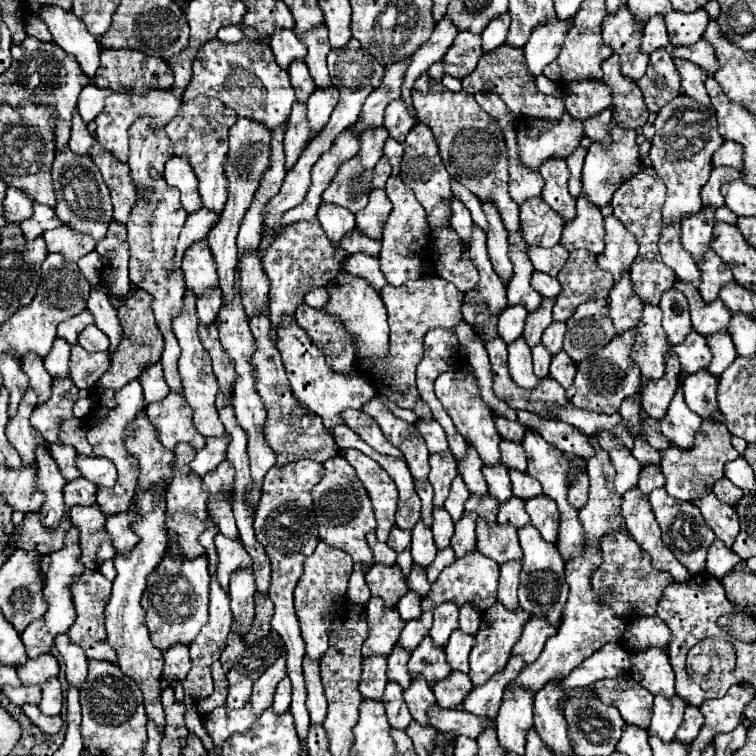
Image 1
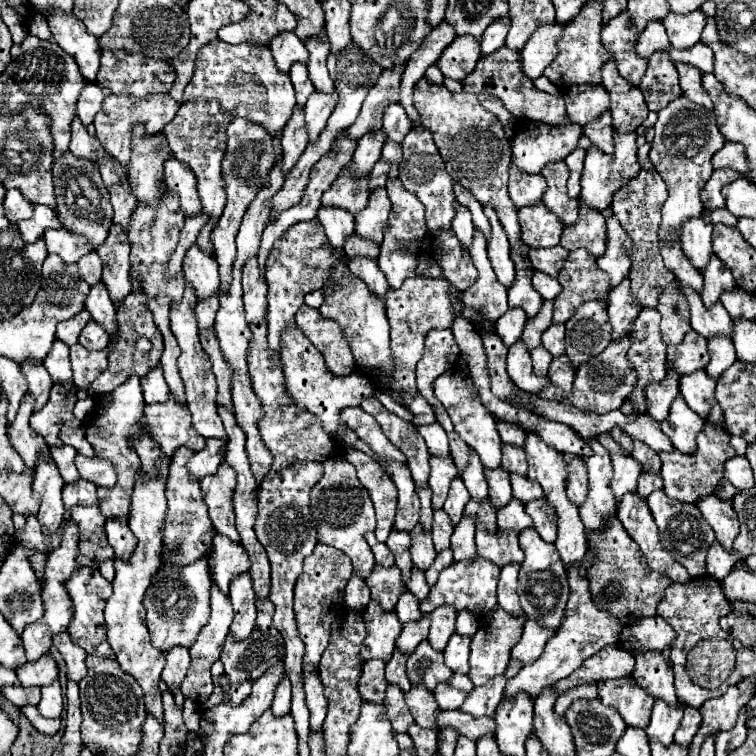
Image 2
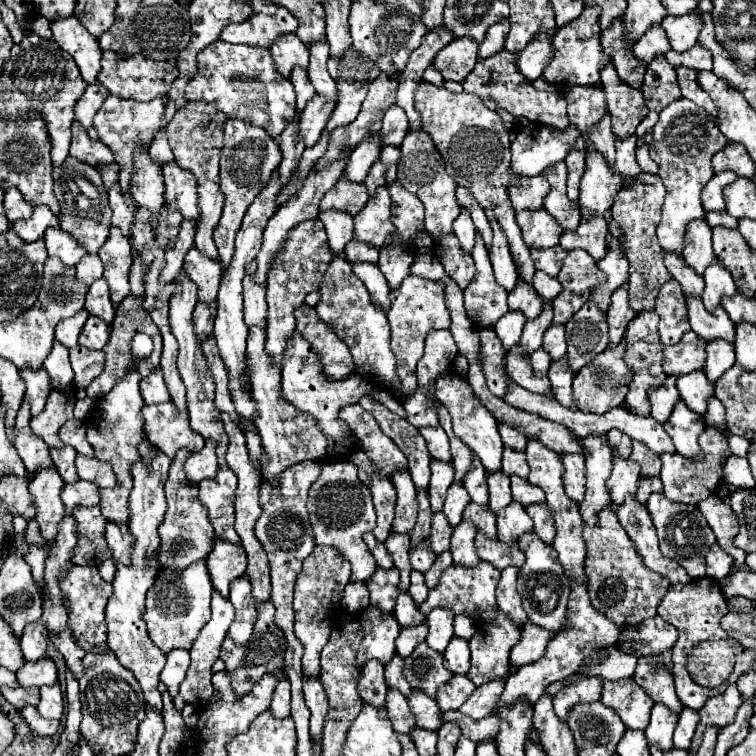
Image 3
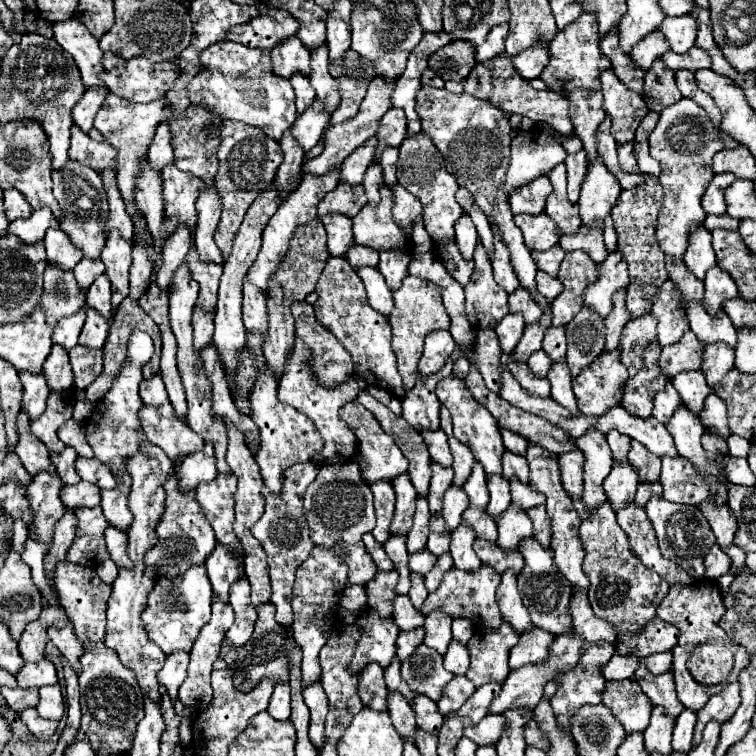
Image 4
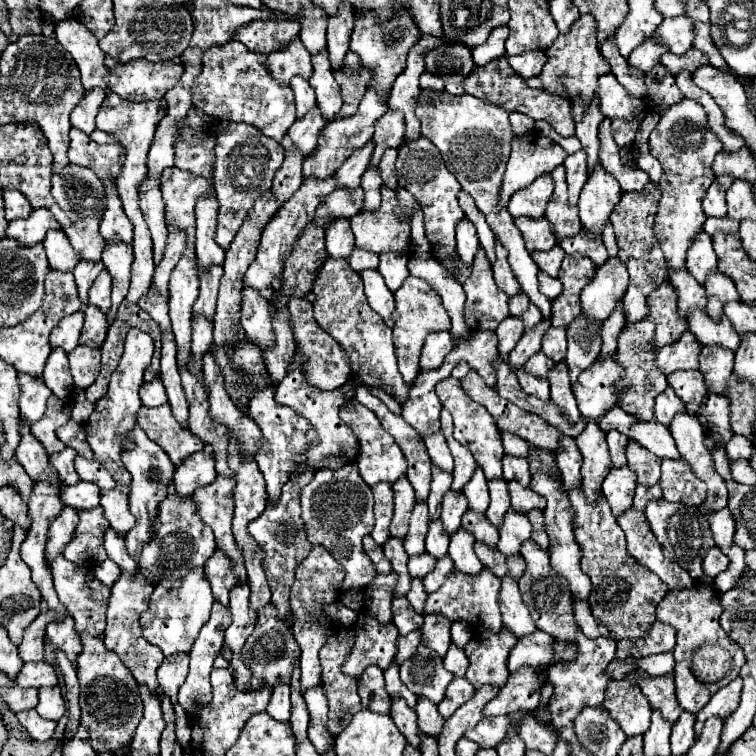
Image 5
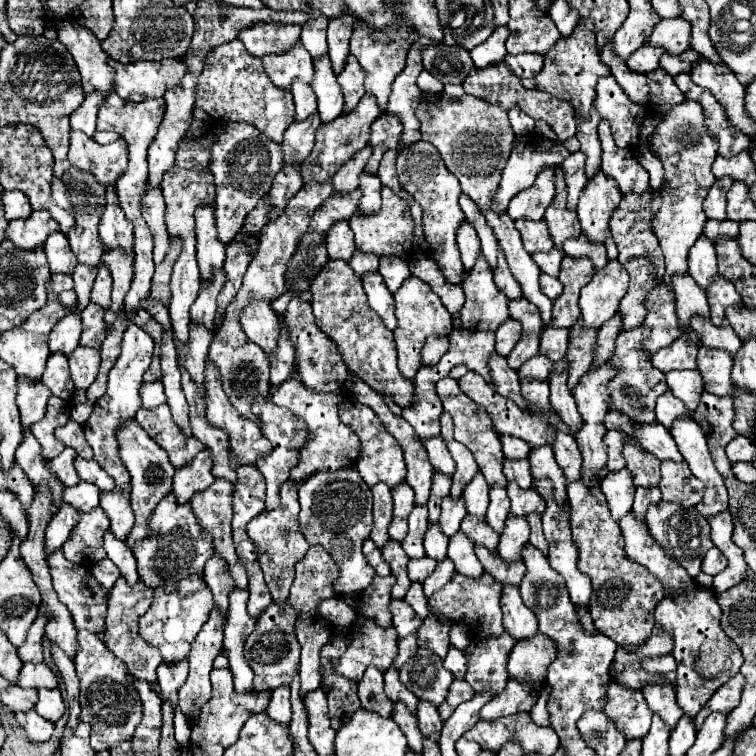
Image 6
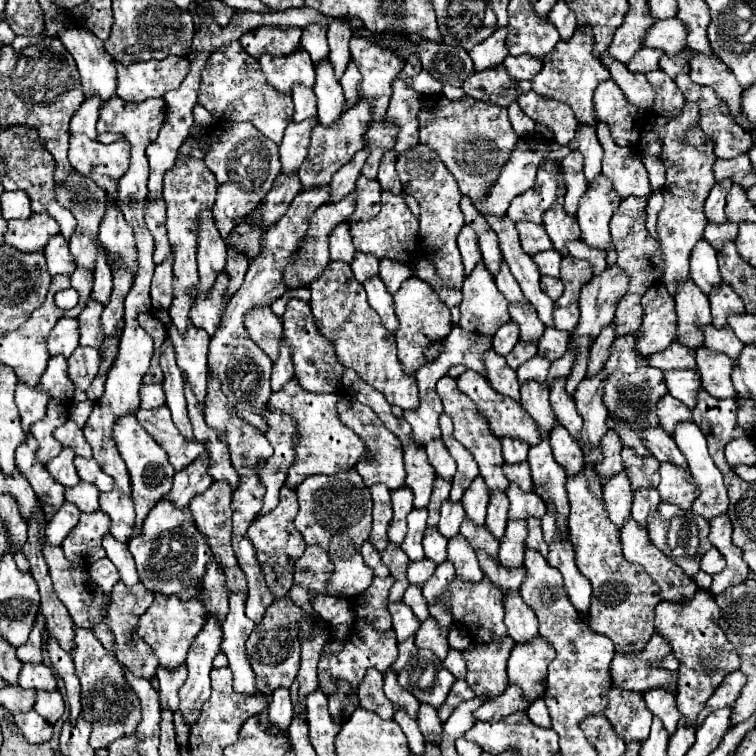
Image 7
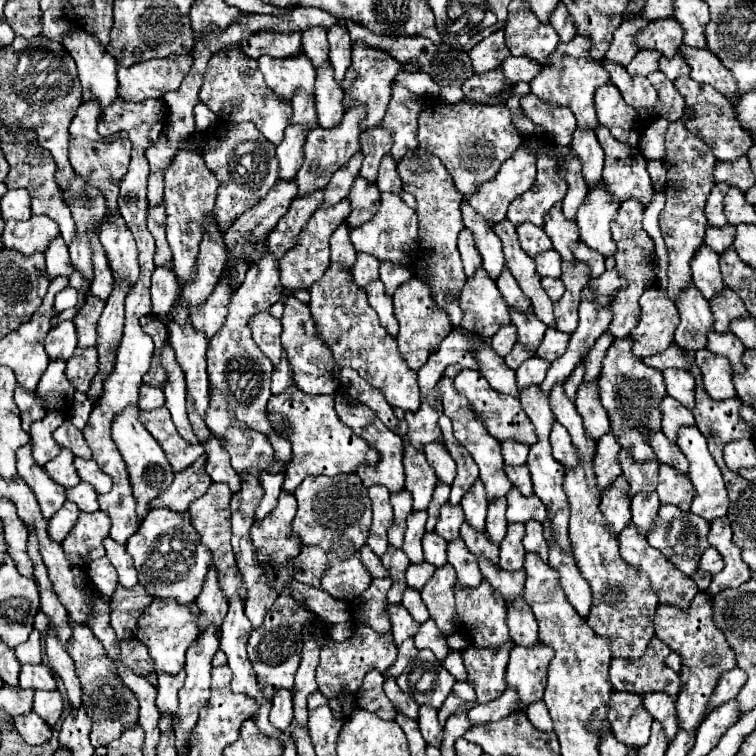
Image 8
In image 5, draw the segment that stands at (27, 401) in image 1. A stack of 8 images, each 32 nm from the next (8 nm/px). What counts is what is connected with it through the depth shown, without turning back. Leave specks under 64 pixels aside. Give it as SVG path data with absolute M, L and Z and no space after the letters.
M20 424L20 430L22 430L20 432L22 440L16 448L16 460L22 464L22 468L32 478L32 482L38 482L42 476L46 476L60 490L62 484L60 484L56 472L52 472L48 456L44 456L44 446L32 436L30 428L24 428L24 424Z

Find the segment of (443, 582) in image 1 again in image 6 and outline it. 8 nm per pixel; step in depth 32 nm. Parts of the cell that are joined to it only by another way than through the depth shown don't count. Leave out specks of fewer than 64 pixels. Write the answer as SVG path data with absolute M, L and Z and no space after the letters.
M454 574L450 584L446 584L432 600L428 600L428 606L436 612L444 612L452 622L462 622L470 626L470 632L474 632L478 638L496 638L504 634L502 624L502 608L500 608L502 588L492 580L492 576L484 574L480 580L464 580L464 576Z

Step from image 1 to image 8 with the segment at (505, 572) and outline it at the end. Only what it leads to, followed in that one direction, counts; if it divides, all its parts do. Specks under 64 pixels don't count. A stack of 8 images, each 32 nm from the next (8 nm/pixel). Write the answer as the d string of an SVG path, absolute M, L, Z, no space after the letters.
M530 608L528 612L508 612L506 618L508 618L508 628L512 632L514 644L534 646L538 642L538 624Z

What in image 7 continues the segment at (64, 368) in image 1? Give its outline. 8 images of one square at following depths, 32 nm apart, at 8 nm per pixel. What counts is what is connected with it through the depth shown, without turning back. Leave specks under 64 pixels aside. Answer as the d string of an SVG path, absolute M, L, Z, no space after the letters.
M64 356L50 358L48 368L46 368L46 372L42 374L42 380L40 380L40 388L44 392L48 392L50 398L72 400L72 396L74 396L74 384L68 380L66 368L68 368L68 364L66 364Z

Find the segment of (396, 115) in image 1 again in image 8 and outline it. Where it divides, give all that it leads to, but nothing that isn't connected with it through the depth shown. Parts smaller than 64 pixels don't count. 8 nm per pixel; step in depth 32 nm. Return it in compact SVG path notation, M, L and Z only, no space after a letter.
M372 128L372 132L366 132L360 136L360 150L364 154L364 162L360 168L360 176L368 180L370 184L376 182L378 166L384 154L388 154L388 148L392 146L392 140L388 140L388 132L384 128Z

